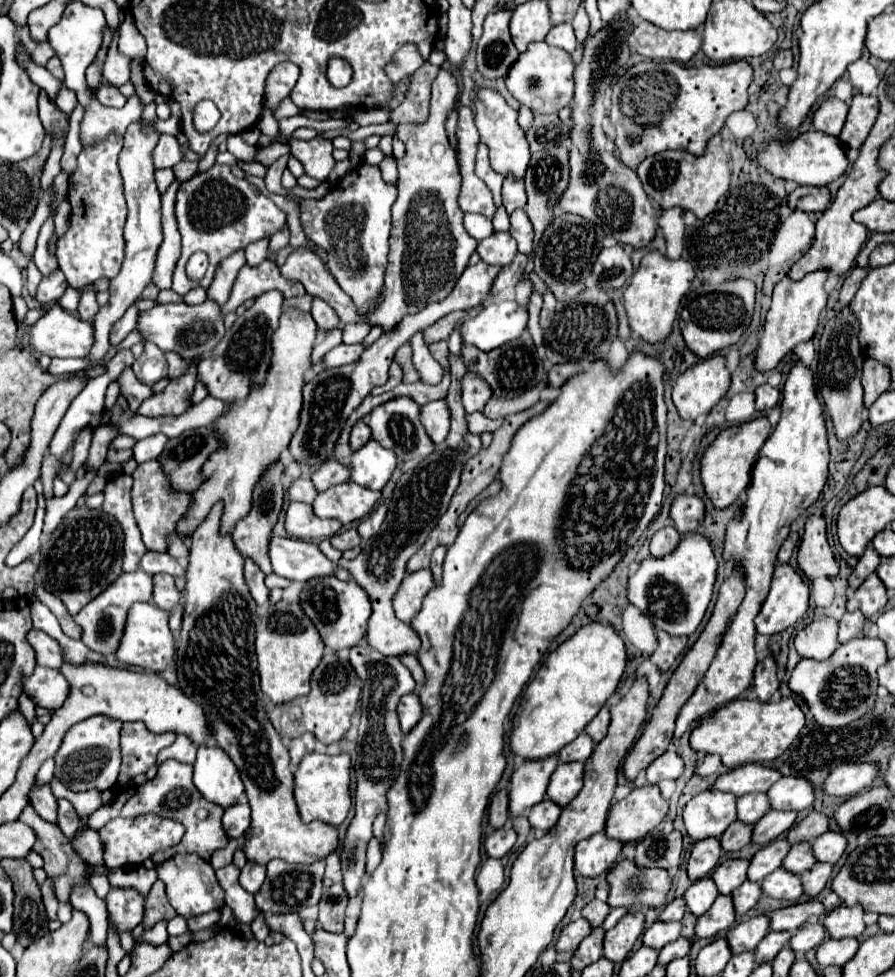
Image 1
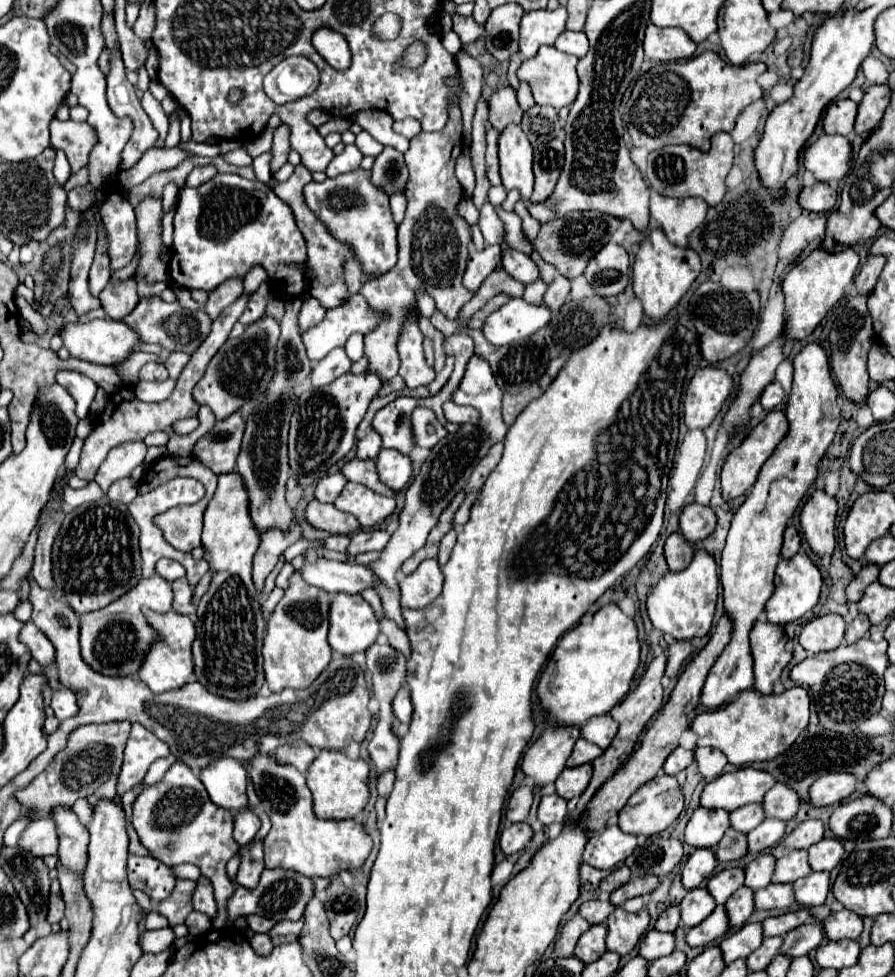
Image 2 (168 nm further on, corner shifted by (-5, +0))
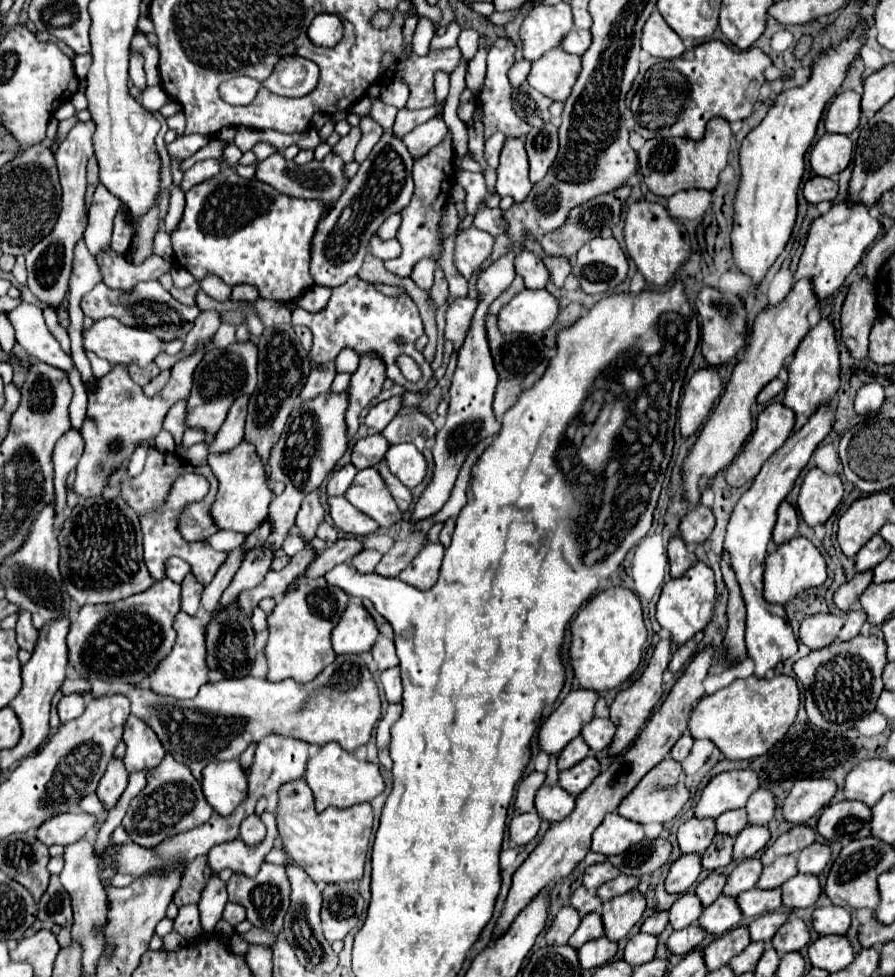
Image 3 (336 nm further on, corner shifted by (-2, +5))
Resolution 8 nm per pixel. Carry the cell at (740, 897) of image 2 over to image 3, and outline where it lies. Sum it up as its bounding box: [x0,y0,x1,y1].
[697,896,743,936]

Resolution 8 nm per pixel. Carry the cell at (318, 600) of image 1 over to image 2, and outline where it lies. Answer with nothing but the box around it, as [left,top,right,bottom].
[328,593,378,655]

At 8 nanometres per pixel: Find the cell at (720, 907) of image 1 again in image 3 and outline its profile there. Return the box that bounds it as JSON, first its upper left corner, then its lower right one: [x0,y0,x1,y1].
[665,924,705,956]

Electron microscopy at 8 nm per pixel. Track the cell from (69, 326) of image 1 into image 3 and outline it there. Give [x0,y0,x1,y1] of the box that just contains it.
[83,318,163,368]

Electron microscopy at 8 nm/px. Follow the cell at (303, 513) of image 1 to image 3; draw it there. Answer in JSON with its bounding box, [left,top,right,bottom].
[329,498,379,538]

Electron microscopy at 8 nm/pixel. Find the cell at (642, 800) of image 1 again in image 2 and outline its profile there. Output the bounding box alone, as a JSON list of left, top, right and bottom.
[618,775,684,835]

